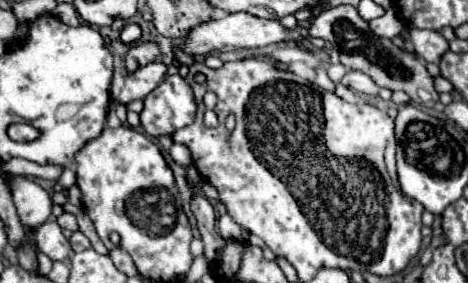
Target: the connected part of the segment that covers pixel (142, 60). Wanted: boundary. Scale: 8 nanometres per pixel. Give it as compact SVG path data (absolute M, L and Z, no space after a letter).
M143 42L143 44L137 44L129 50L127 58L125 58L125 64L127 64L127 70L129 72L135 72L137 68L141 66L147 66L151 62L159 60L159 48L155 42Z

